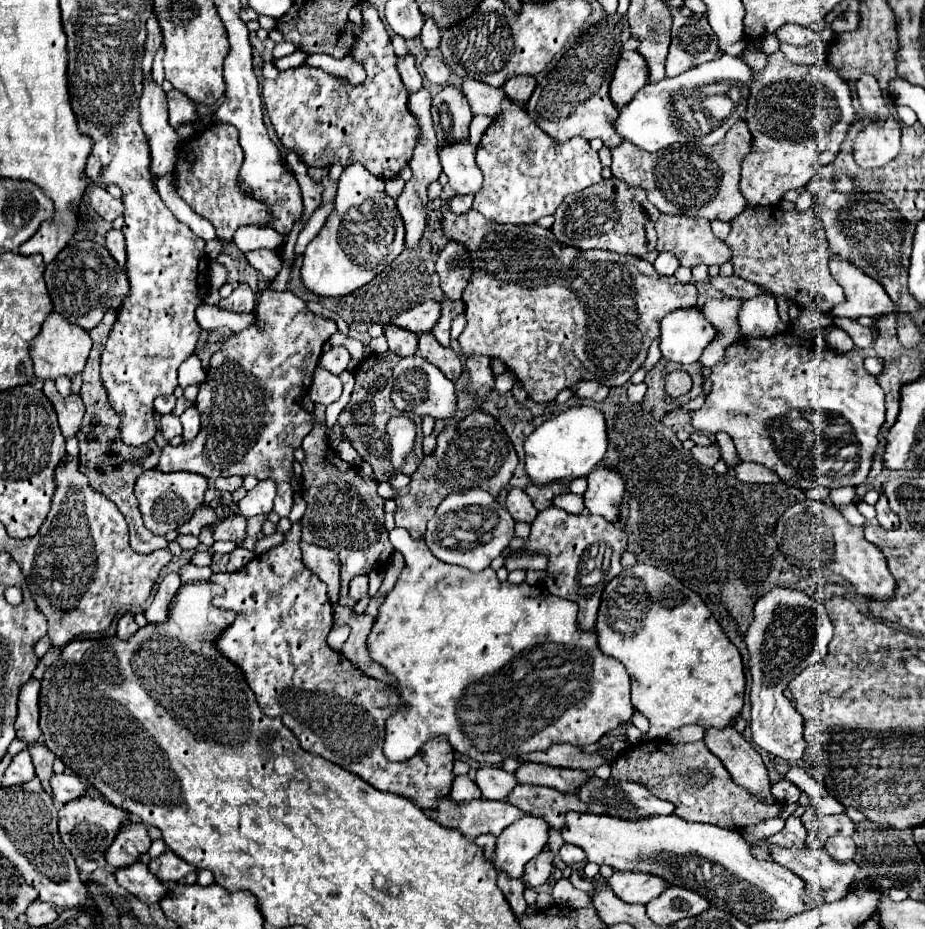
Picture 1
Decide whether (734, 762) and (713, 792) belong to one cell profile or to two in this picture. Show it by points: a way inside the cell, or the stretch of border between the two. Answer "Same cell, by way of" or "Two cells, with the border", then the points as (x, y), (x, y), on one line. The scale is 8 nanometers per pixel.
Two cells, with the border (703, 741), (707, 748), (723, 763), (723, 766), (727, 769), (727, 772), (729, 772), (737, 786), (742, 786), (751, 796), (765, 804), (776, 803)

